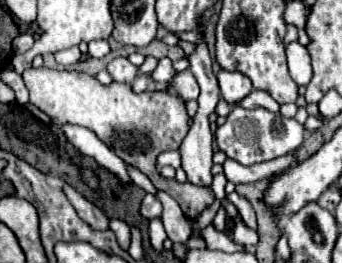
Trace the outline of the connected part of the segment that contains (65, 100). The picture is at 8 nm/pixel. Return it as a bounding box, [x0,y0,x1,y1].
[22,68,214,218]

